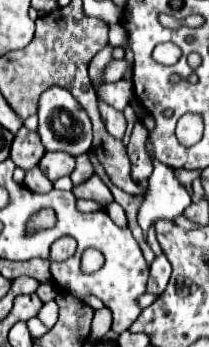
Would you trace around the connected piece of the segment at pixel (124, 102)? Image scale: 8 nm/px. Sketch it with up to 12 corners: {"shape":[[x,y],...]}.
{"shape":[[133,82],[105,84],[99,96],[117,110],[133,98]]}

